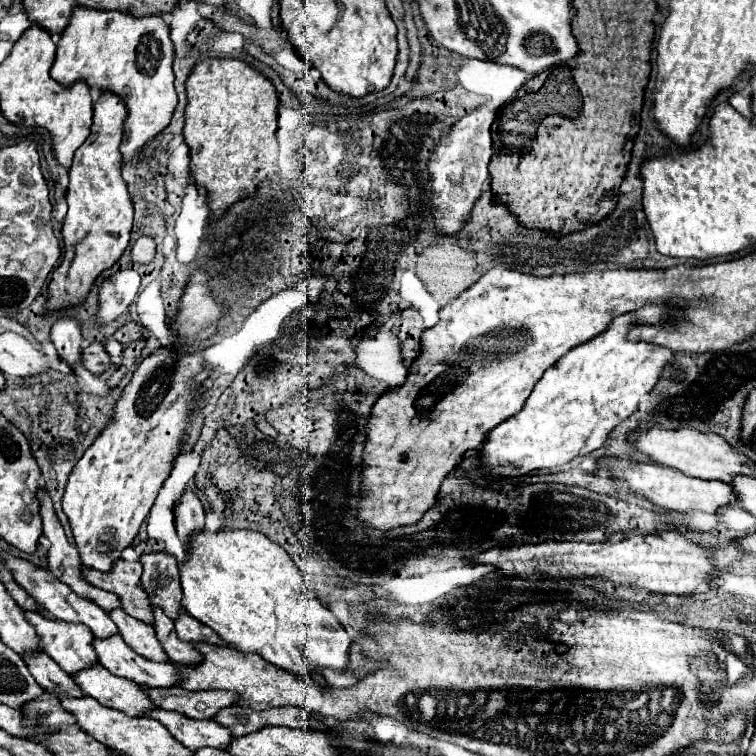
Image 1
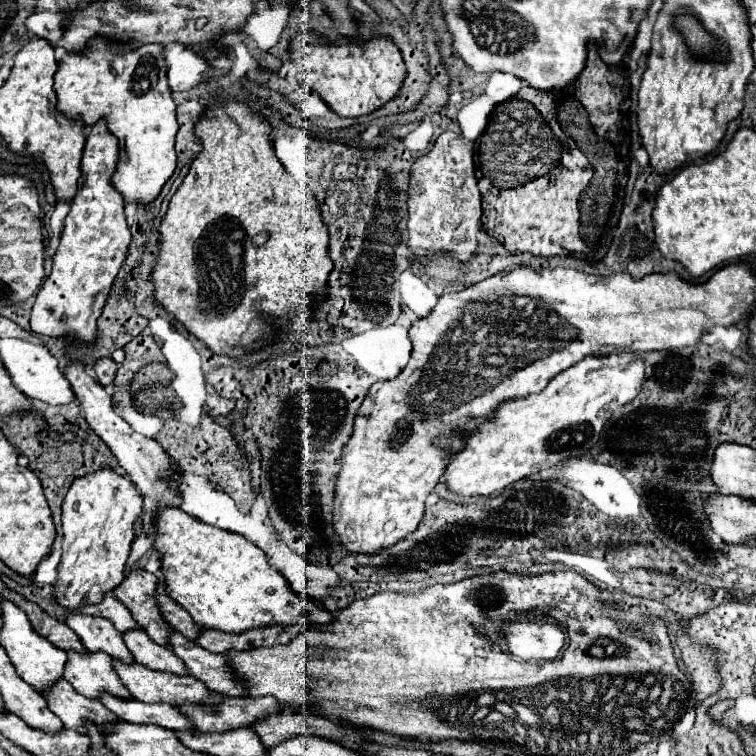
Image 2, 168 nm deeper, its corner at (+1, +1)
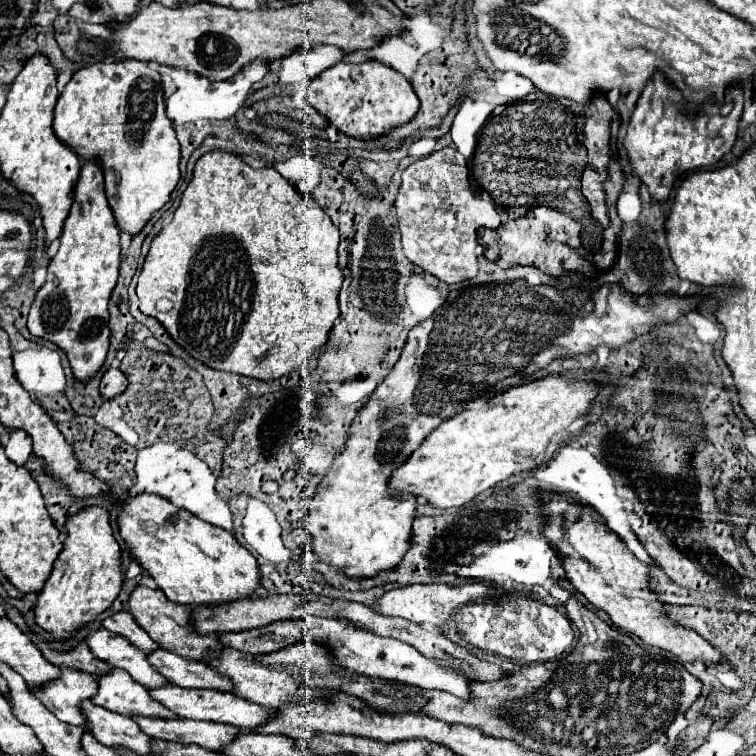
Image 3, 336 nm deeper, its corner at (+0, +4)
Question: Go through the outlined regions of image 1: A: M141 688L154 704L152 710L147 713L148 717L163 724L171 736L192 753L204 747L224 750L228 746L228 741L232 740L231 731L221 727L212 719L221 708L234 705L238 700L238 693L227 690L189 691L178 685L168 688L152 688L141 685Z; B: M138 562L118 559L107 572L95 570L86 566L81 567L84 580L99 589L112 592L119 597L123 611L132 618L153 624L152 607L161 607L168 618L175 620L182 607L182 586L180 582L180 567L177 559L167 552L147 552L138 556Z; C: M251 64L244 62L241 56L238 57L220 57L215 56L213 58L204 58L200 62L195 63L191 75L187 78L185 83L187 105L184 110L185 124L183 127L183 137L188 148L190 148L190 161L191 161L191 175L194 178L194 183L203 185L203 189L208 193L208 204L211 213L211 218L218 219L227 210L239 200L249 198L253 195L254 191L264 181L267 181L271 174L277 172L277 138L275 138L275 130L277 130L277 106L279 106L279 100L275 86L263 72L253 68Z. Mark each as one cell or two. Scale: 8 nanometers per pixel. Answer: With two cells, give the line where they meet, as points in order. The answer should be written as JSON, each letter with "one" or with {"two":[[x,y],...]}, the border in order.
{"A":{"two":[[154,707],[177,711],[186,717],[195,719],[211,719]]},"B":{"two":[[138,562],[141,565],[140,587],[153,605]]},"C":"one"}

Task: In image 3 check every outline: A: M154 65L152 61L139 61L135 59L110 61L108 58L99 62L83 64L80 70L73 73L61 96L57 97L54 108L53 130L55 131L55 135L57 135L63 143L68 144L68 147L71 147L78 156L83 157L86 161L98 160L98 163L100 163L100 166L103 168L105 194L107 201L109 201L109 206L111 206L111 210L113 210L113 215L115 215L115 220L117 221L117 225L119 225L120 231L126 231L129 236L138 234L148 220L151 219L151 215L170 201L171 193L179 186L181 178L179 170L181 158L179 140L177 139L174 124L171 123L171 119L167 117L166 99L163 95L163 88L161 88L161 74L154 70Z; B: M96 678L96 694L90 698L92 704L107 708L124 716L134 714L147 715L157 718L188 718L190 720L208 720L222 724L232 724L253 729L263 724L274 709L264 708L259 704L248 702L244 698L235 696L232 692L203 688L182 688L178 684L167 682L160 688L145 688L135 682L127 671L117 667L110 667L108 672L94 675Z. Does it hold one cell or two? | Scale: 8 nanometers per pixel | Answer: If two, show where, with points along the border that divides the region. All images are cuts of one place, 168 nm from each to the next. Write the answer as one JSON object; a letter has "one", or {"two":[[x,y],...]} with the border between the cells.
{"A":"one","B":{"two":[[148,689],[147,693],[153,699],[177,716]]}}

